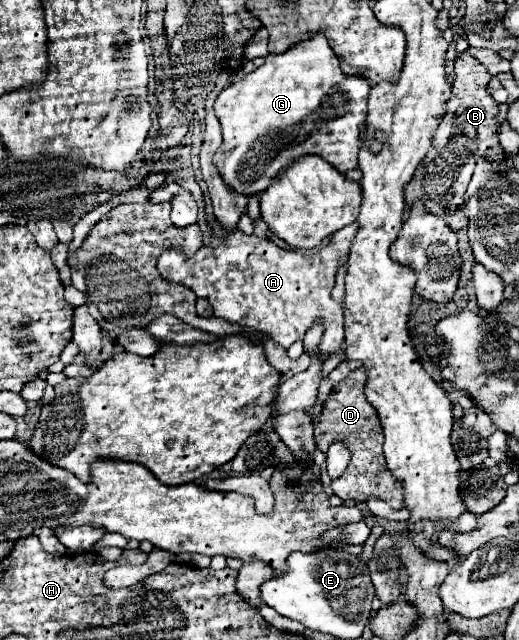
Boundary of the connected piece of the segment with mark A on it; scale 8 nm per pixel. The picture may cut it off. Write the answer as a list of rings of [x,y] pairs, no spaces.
[[[357,222],[341,228],[323,250],[313,254],[283,250],[267,238],[247,236],[235,230],[217,248],[203,246],[193,258],[177,250],[167,250],[159,256],[157,268],[165,280],[183,284],[199,298],[207,298],[217,318],[265,332],[275,344],[285,348],[297,338],[303,338],[317,316],[321,316],[325,320],[325,334],[319,348],[323,354],[331,354],[343,344],[343,306],[331,298],[331,290],[339,266],[347,264],[357,228]]]

